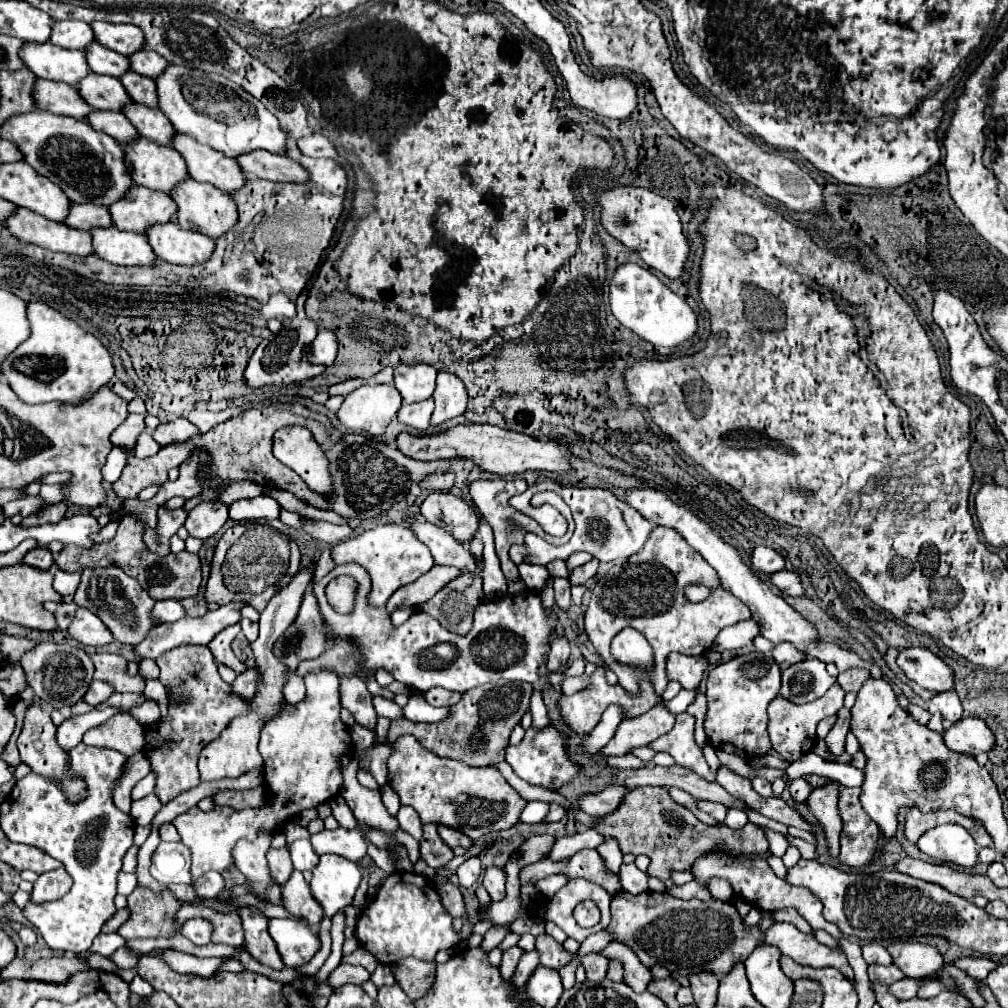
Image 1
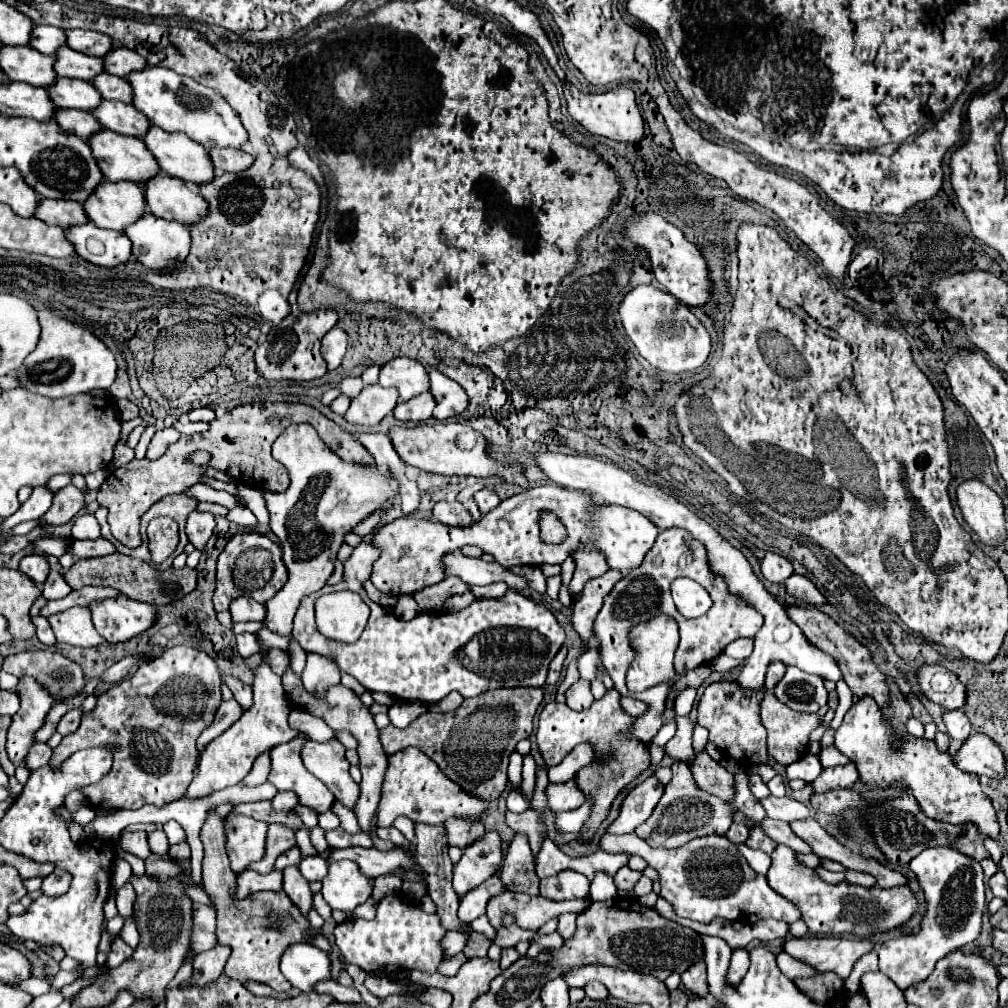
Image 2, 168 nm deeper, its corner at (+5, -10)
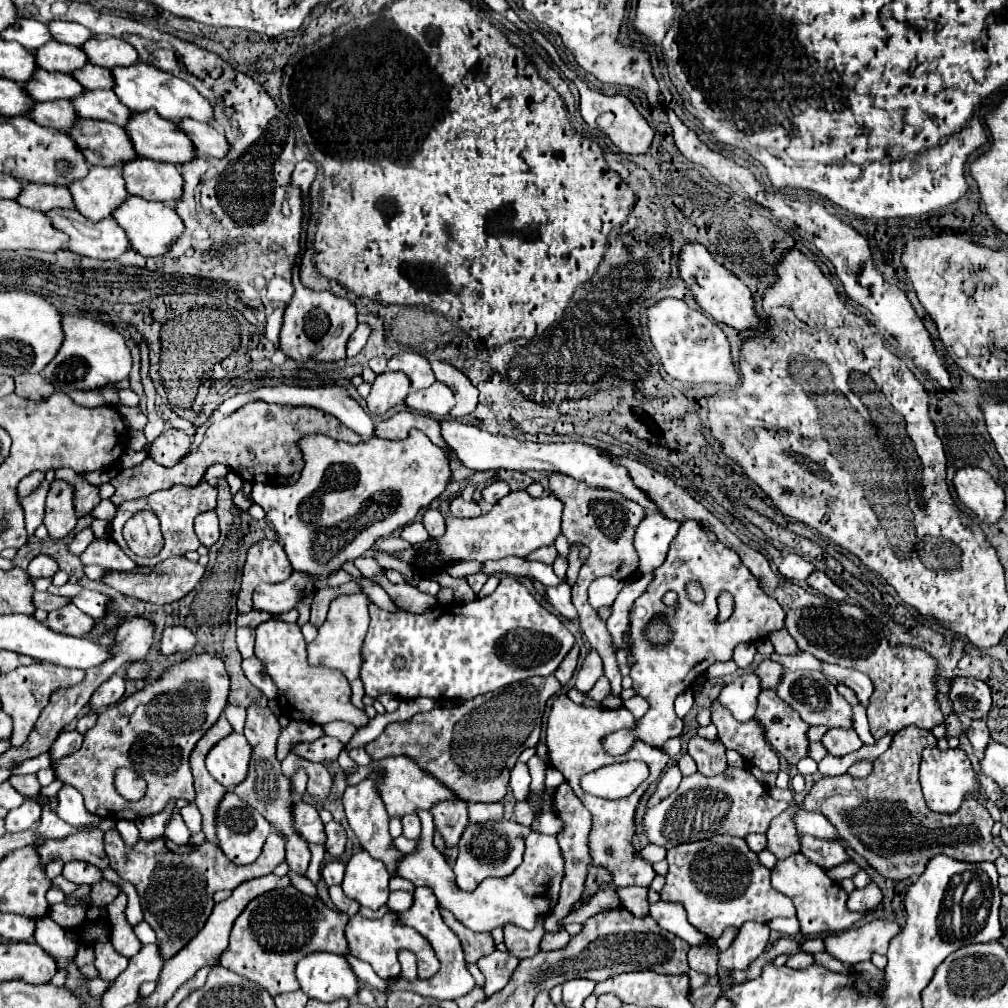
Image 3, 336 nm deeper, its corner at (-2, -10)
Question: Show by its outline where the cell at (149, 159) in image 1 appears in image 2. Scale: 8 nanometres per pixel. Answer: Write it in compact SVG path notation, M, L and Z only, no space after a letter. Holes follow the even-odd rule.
M101 130L101 134L95 134L87 142L93 150L99 170L107 180L131 180L143 184L151 176L159 174L153 154L139 138L121 136L113 130Z

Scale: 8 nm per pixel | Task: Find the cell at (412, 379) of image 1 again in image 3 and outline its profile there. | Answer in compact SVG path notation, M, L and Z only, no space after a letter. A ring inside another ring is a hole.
M402 352L402 354L392 356L388 360L388 370L404 372L410 378L414 390L424 390L436 382L430 362L424 356L414 354L414 352Z

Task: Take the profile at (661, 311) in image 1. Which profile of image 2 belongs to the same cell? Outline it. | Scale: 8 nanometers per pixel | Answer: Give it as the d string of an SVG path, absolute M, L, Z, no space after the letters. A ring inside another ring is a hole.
M637 286L629 294L625 294L619 314L625 326L627 336L637 346L639 354L657 370L679 374L679 372L695 372L699 370L709 352L711 352L711 336L697 320L697 316L681 304L675 296L653 288L653 286Z

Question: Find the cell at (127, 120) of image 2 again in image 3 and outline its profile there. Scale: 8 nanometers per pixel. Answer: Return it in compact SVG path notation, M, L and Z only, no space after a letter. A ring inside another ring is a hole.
M86 90L84 98L76 98L72 104L80 118L106 120L118 126L126 126L132 118L132 110L128 110L112 90Z

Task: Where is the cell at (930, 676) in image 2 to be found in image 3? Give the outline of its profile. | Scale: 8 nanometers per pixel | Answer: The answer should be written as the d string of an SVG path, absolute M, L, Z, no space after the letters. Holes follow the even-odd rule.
M952 678L948 698L962 720L984 718L990 710L990 688L976 678Z

